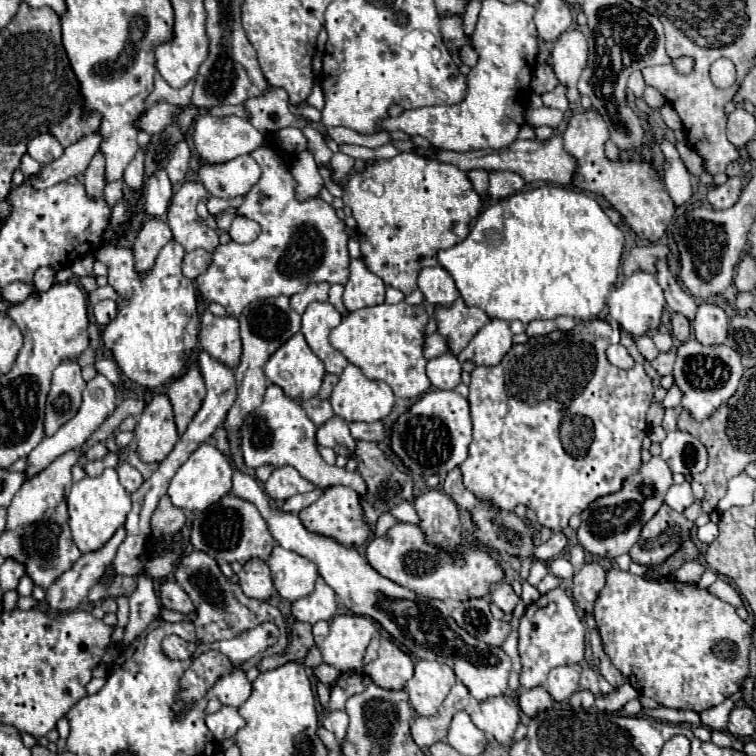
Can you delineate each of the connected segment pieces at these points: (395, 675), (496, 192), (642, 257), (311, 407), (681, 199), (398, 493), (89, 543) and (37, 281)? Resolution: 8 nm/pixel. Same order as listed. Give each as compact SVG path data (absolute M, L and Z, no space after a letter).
M382 638L378 658L374 662L370 662L364 668L364 672L380 688L398 690L398 688L404 688L404 684L414 674L414 662L406 652L402 652L388 638Z
M492 170L490 172L490 188L488 188L488 194L490 194L490 198L500 200L500 198L506 198L506 196L512 196L512 194L520 192L524 186L526 186L526 180L520 174Z
M652 244L652 246L634 246L626 260L622 262L622 272L624 276L630 276L636 270L644 270L644 272L656 272L654 268L654 260L658 260L658 256L668 256L668 246L664 244Z
M314 396L314 398L310 398L310 400L300 400L300 404L302 404L304 412L308 414L308 418L310 418L316 426L324 424L330 416L334 416L328 400L320 400L320 398Z
M664 140L660 144L666 160L668 160L668 168L664 172L664 184L666 190L676 206L681 206L690 199L693 194L691 183L691 174L686 170L678 150L674 148L674 144L670 144L668 140Z
M356 442L356 450L354 456L358 458L358 470L362 474L362 478L368 484L368 494L362 496L362 508L364 508L364 516L366 522L370 526L376 524L378 516L382 512L388 512L392 506L400 504L400 502L412 502L414 500L414 480L410 474L398 470L398 466L392 464L392 460L376 446L370 442Z
M106 468L96 478L86 476L84 480L76 482L68 496L68 512L70 512L68 524L70 524L72 538L74 538L74 544L78 546L78 550L94 552L94 550L102 548L114 536L114 532L124 526L130 508L132 508L130 494L118 482L114 468Z
M38 268L34 274L34 290L46 292L56 282L56 272L52 268Z

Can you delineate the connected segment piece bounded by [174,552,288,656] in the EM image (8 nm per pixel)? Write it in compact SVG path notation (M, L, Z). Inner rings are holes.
M192 552L192 554L184 556L176 564L174 580L184 588L184 592L192 598L192 602L196 606L194 626L196 626L196 638L198 638L198 642L212 644L216 640L234 638L234 636L246 632L246 628L256 628L262 622L274 622L280 628L280 640L274 646L268 648L262 656L284 652L284 648L286 648L288 642L286 642L286 624L284 624L284 618L282 618L280 610L274 608L274 606L270 606L268 602L246 598L242 594L242 590L236 588L236 586L222 586L222 584L232 584L232 582L220 572L216 560L210 558L206 552ZM226 616L234 616L236 622L228 624Z

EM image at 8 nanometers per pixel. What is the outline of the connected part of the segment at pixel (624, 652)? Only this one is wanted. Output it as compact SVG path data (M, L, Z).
M608 570L606 584L598 594L594 606L596 626L602 638L604 652L612 664L630 680L642 694L666 708L692 708L702 712L722 704L736 692L748 674L748 652L752 642L752 626L742 620L734 606L710 594L692 582L678 582L674 578L648 580L622 570Z

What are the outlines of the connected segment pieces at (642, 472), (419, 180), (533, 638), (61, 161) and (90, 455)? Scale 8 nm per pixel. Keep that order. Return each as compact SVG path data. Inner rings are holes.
M652 456L650 462L644 462L636 474L624 480L618 492L596 498L580 514L582 524L578 528L578 542L584 546L584 550L594 554L596 558L616 558L620 554L626 554L638 540L642 526L664 504L664 496L670 486L672 486L672 472L668 464L660 456Z
M400 152L390 160L374 160L374 164L356 172L344 186L342 200L356 218L358 242L366 266L388 286L404 294L410 294L418 288L416 280L422 268L438 264L436 254L440 248L452 248L468 236L470 222L480 214L482 208L482 198L474 190L464 170L454 164L444 164L408 152Z
M554 588L526 606L518 624L518 654L520 654L520 686L534 688L546 682L546 676L556 666L572 666L584 658L586 628L576 614L574 600L562 590Z
M94 132L90 136L84 136L76 144L68 146L58 160L42 166L40 176L32 180L34 182L32 188L34 190L44 190L44 188L50 188L58 182L68 180L70 176L82 174L88 168L92 156L100 150L100 142L102 142L102 136Z
M98 442L96 446L92 446L92 448L88 448L86 452L84 452L84 460L88 460L88 462L92 462L92 460L100 460L100 458L104 458L106 456L106 446L104 446L104 442Z

